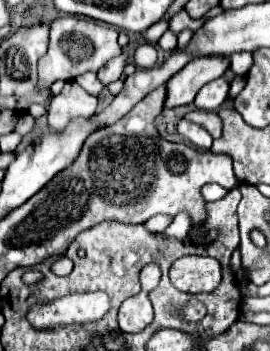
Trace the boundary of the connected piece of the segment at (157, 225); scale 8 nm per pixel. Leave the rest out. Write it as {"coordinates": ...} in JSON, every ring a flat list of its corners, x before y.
{"coordinates":[[156,214,156,216,152,216,148,222,146,222,146,228,150,230,150,232,164,232,170,224,172,224,172,216,168,216,168,214]]}

